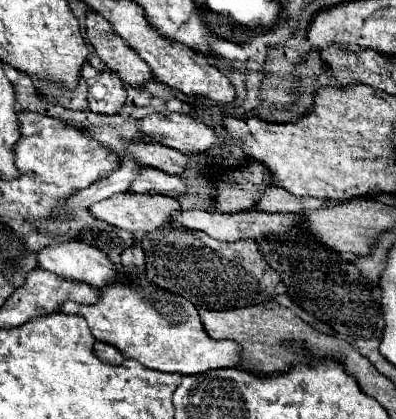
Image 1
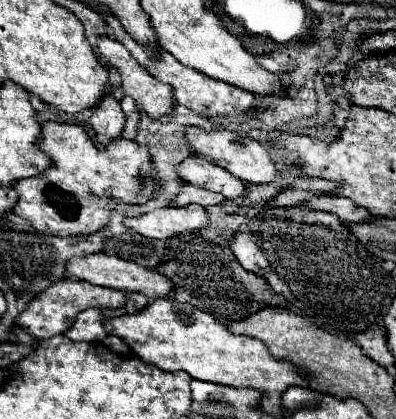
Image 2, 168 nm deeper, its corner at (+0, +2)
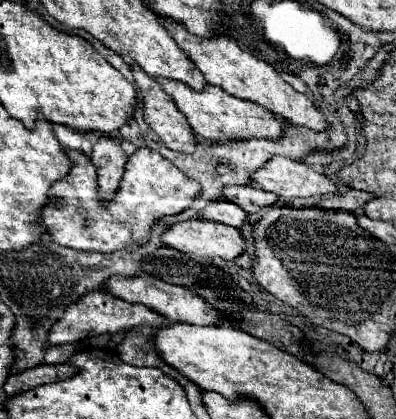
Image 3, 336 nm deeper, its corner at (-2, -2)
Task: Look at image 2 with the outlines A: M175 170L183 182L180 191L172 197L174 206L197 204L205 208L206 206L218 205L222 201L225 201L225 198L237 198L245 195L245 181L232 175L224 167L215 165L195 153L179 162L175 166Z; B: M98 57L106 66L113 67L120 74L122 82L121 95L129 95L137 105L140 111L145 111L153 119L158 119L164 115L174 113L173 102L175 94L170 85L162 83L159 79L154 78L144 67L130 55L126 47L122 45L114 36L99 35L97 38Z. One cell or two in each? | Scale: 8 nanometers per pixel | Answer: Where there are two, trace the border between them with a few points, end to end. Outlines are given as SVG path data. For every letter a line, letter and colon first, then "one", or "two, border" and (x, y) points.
A: two, border (183, 182), (185, 181), (198, 187), (221, 193), (225, 197)
B: one

